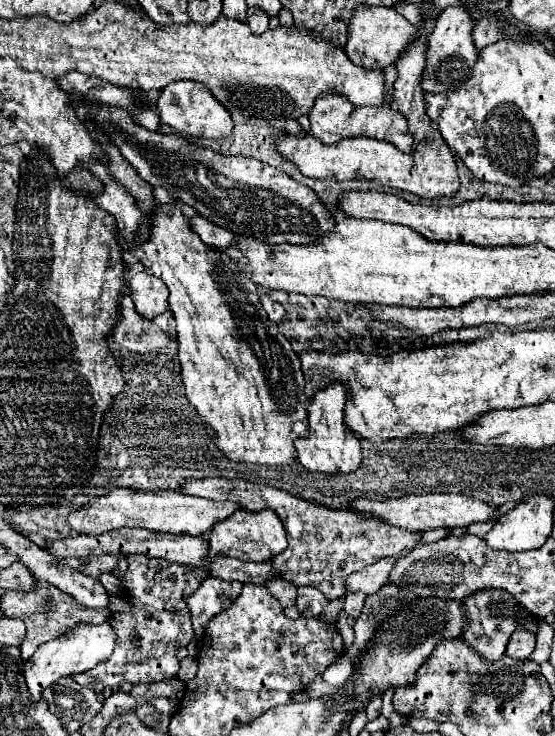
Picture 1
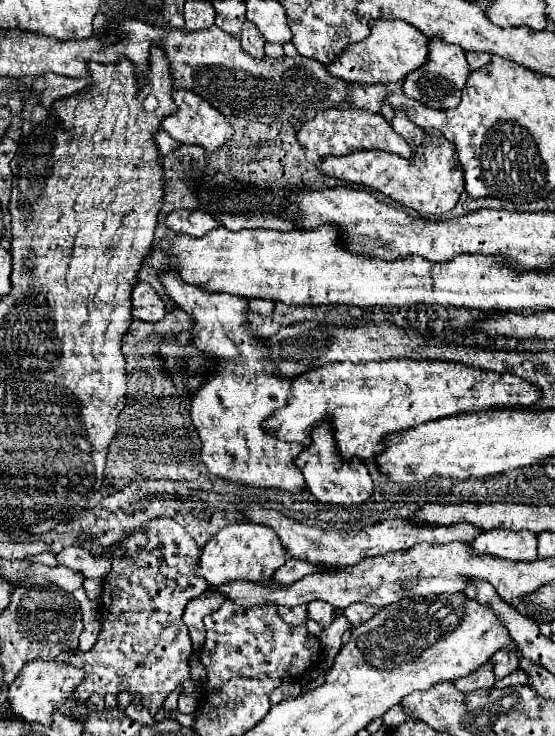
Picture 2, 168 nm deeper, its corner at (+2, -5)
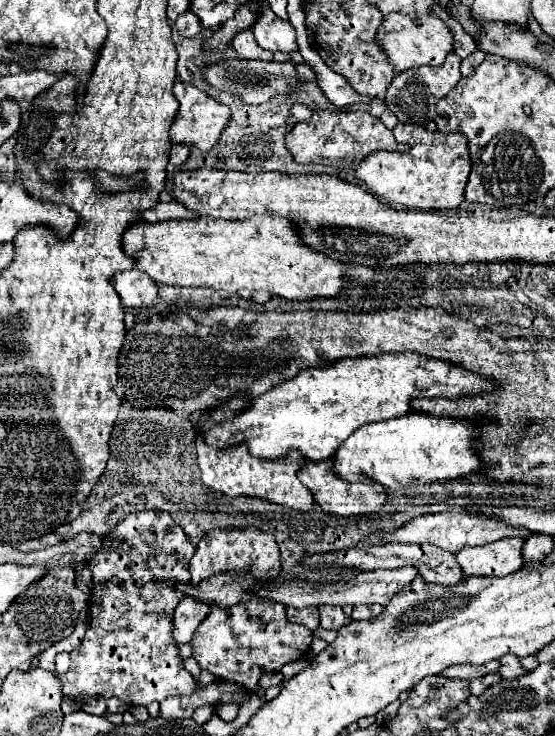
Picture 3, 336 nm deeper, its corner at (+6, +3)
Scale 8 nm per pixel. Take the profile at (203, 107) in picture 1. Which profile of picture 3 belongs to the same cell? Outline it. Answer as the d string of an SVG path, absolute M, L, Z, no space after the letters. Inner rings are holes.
M175 82L173 86L173 94L179 100L179 112L171 124L171 142L175 144L191 144L197 146L199 150L207 152L213 148L213 144L219 140L221 132L225 130L227 122L231 120L231 110L225 104L219 104L217 100L213 100L211 96L207 96L203 90L185 84L185 82Z

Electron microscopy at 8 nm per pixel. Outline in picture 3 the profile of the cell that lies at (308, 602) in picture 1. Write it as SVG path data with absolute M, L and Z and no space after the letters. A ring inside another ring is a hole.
M319 606L319 616L321 616L321 628L327 630L339 630L351 620L349 616L343 614L341 606Z

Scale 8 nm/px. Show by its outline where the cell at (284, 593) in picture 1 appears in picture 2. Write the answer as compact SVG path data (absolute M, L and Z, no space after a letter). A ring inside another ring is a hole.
M281 606L279 608L279 616L287 624L293 624L293 626L301 626L301 624L305 624L309 620L309 614L307 614L305 606L297 606L297 608L285 608L285 606Z

